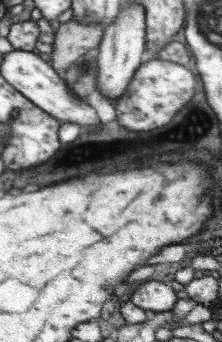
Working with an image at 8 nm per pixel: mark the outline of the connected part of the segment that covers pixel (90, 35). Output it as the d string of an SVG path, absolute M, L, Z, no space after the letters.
M74 17L68 19L55 31L49 63L56 72L66 71L70 64L80 62L88 51L96 48L102 32L103 27L96 22L84 24Z

